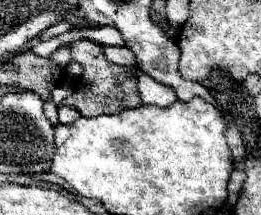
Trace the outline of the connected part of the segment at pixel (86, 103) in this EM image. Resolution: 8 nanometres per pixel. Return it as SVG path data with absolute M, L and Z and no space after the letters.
M77 40L71 44L71 56L75 62L83 66L83 74L79 78L77 88L69 98L65 98L61 104L73 106L81 112L85 118L101 116L101 114L119 114L127 108L141 106L141 98L137 92L137 70L133 66L119 66L107 60L103 54L103 48L99 44L93 44L89 40Z

